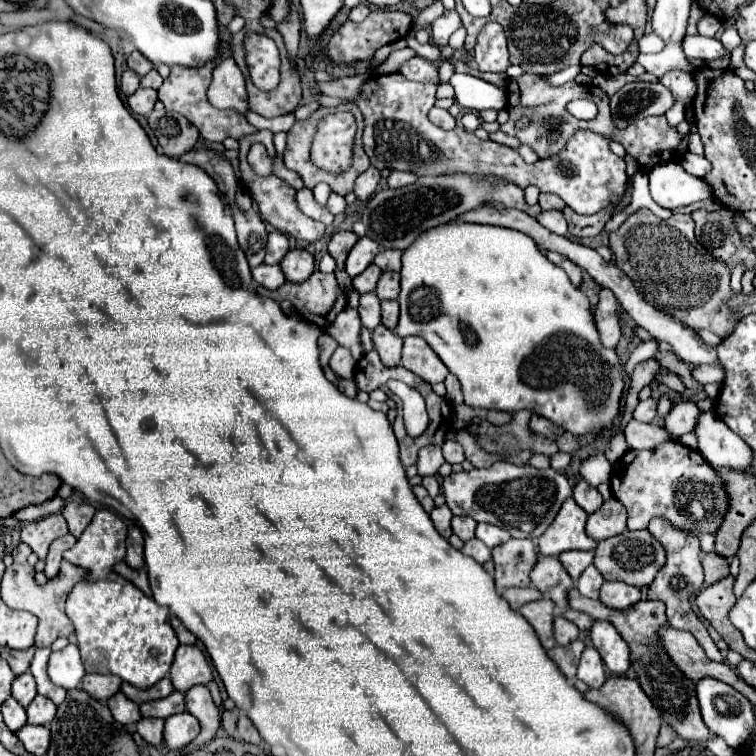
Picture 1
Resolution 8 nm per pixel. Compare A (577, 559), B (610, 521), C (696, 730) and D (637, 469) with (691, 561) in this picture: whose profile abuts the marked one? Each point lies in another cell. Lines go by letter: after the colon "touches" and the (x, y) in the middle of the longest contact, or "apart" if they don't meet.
A: apart
B: apart
C: touches (664, 610)
D: touches (673, 526)

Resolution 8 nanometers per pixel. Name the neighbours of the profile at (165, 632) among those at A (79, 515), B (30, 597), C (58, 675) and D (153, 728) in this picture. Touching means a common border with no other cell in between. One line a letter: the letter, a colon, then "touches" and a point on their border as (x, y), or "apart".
A: touches (87, 525)
B: touches (72, 590)
C: touches (81, 659)
D: apart

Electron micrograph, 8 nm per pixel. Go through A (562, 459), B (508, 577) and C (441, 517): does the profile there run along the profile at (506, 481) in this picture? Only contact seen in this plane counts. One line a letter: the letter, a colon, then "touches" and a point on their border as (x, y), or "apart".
A: touches (557, 470)
B: touches (523, 538)
C: touches (449, 509)

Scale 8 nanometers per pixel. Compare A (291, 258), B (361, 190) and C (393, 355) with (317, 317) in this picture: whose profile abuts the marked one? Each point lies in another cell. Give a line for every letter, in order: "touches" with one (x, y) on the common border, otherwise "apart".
A: touches (300, 282)
B: apart
C: apart

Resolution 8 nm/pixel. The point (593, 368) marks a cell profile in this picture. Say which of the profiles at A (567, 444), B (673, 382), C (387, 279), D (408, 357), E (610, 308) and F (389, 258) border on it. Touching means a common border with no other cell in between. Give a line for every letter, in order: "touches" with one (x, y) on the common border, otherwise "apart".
A: touches (571, 434)
B: apart
C: touches (400, 282)
D: touches (431, 348)
E: touches (599, 334)
F: touches (400, 261)

